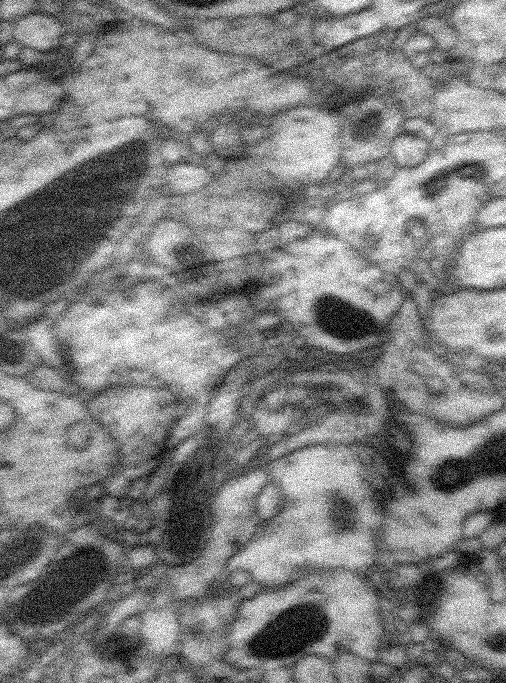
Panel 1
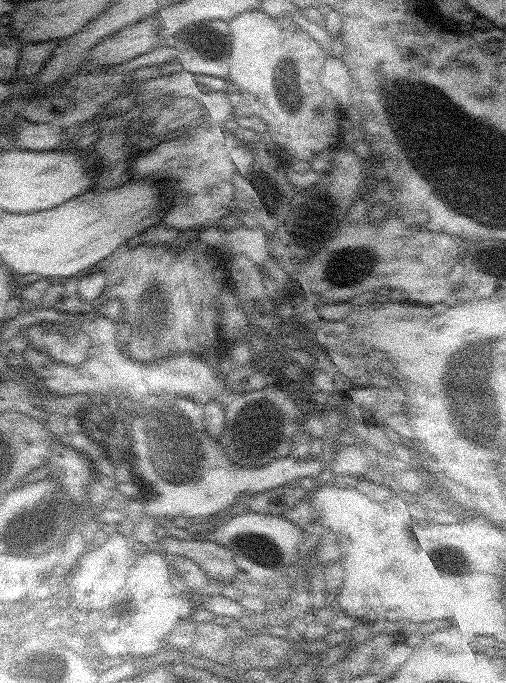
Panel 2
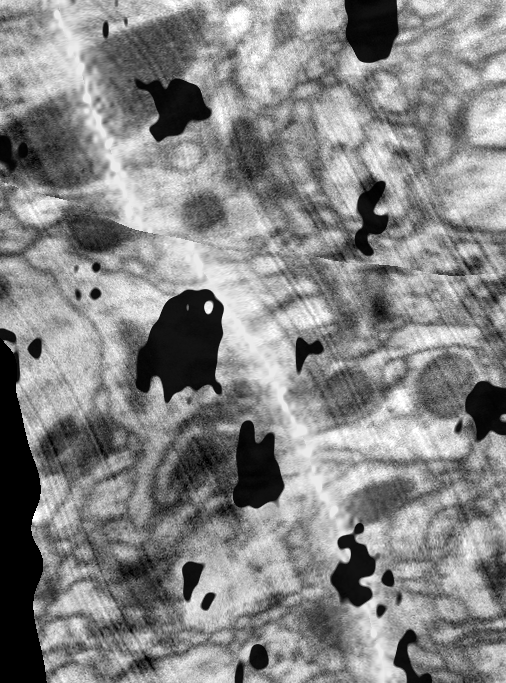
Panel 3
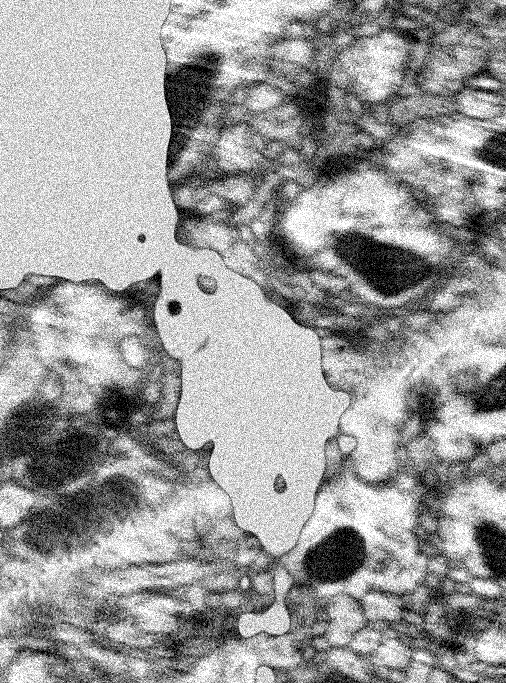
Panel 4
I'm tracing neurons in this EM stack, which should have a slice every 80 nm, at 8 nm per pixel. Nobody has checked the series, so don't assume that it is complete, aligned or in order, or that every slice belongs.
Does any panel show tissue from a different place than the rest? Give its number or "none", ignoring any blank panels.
none

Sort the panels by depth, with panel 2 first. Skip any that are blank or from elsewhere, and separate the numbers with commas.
2, 3, 1, 4

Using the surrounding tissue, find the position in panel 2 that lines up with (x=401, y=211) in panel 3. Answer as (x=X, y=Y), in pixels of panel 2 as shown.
(x=153, y=218)

